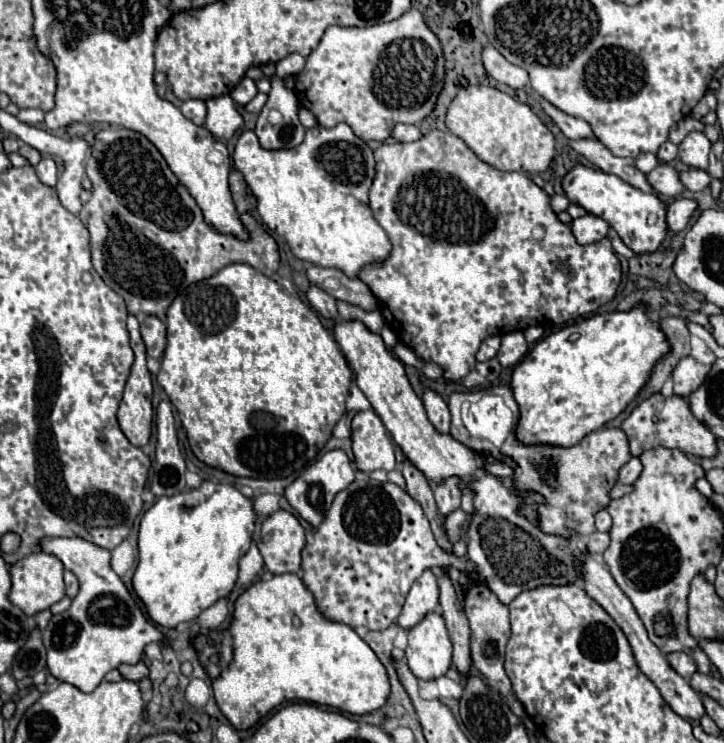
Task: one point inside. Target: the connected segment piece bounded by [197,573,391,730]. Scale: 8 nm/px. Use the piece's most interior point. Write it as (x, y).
(278, 647)

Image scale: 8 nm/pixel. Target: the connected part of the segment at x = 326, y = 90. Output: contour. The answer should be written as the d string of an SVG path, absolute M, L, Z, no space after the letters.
M411 7L403 17L373 27L329 27L317 49L307 57L305 69L295 75L295 95L317 117L321 127L347 123L363 141L385 141L391 137L395 123L419 123L433 111L437 95L443 89L443 77L445 61L441 45L425 25L423 15Z

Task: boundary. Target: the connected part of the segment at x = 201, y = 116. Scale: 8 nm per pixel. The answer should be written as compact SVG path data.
M189 99L181 105L181 113L191 119L195 125L203 125L205 123L205 115L207 115L207 105L205 101L199 99Z

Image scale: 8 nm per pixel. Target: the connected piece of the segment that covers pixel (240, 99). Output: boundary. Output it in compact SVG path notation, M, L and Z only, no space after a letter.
M249 77L241 79L241 83L239 83L239 85L237 85L229 95L231 95L231 99L233 99L235 103L249 103L249 101L257 95L255 81L251 81Z

